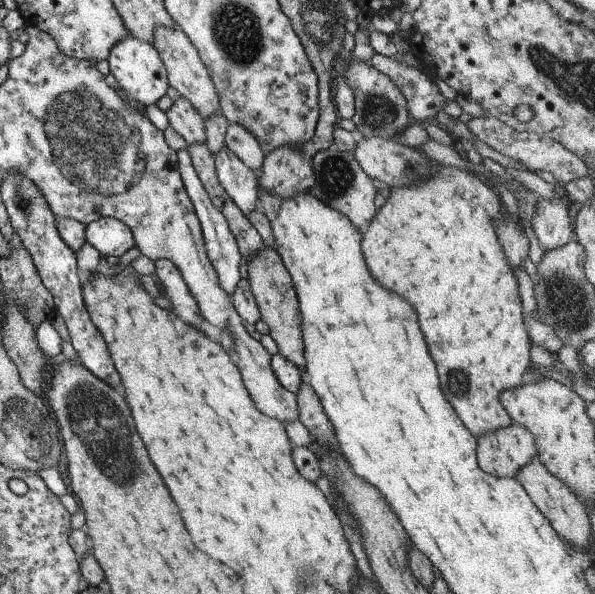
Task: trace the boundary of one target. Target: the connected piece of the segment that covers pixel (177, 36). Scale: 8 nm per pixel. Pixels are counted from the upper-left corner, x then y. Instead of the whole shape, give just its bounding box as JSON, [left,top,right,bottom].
[153,26,220,119]

